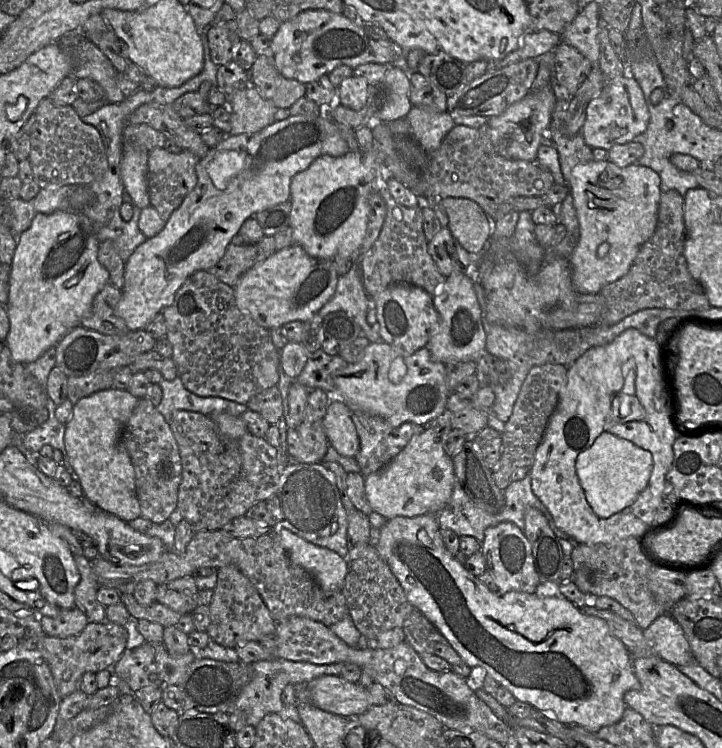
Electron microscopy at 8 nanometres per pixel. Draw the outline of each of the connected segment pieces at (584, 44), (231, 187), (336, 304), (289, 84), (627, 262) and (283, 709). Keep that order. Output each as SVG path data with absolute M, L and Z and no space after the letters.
M594 1L578 12L560 36L563 42L577 49L592 65L599 67L600 49L597 35L600 26L599 4Z
M325 114L317 116L309 115L291 115L288 118L280 121L274 121L272 124L265 127L260 132L247 135L226 135L225 138L214 148L210 148L207 155L203 158L199 158L196 164L197 185L193 191L185 198L183 203L177 208L169 217L165 227L156 236L147 238L147 240L136 248L130 258L125 262L124 273L124 286L122 288L122 294L119 302L115 307L115 315L122 318L130 331L145 329L146 325L152 320L152 318L160 313L166 306L173 302L175 293L186 281L186 279L194 272L199 270L208 271L212 266L223 257L227 247L231 244L232 238L239 233L239 229L242 224L250 217L255 217L255 214L265 210L271 206L290 201L290 183L294 175L307 169L311 163L322 155L330 155L339 157L349 152L349 146L346 141L341 137L337 125L335 122Z
M352 261L351 269L338 277L335 292L331 299L316 313L325 316L335 311L342 311L352 317L362 328L363 336L370 343L381 342L378 325L371 326L366 320L368 295L362 285L356 263Z
M258 56L249 73L249 84L276 108L288 109L306 93L306 84L285 78L275 66L273 57Z
M593 160L572 169L567 186L579 223L579 239L568 259L572 284L578 294L599 294L606 285L629 271L642 245L653 236L662 195L661 179L653 169L638 163L619 167L611 161Z
M264 660L252 663L253 676L250 682L244 687L240 696L232 706L232 711L243 712L246 715L246 724L256 727L267 714L276 713L294 722L301 723L296 705L285 704L282 700L282 692L289 685L308 684L314 679L325 675L339 676L346 666L345 663L333 663L316 665L309 662L290 660Z

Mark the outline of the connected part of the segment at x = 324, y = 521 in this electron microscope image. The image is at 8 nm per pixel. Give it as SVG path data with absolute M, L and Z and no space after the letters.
M291 461L280 473L275 496L279 500L282 514L278 525L274 527L288 529L308 542L336 552L349 562L347 539L348 511L342 502L337 480L332 471L327 469L322 463L307 464Z

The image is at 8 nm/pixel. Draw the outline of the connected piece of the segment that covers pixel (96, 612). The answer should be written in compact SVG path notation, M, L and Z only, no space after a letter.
M84 555L76 556L75 561L80 574L74 591L76 607L87 616L89 623L107 622L106 607L97 599L99 586L91 561Z

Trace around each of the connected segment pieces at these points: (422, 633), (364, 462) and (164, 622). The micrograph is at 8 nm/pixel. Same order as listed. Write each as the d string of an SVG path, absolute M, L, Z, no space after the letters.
M414 609L404 621L401 628L405 641L418 654L432 654L446 660L451 665L451 671L468 678L471 667L459 656L447 639L418 610Z
M352 409L352 421L359 437L359 451L355 460L359 473L364 477L386 466L414 435L424 429L424 426L412 422L394 427L378 415L357 409Z
M121 593L121 603L125 605L131 617L145 619L150 622L161 624L164 627L176 626L181 615L170 607L160 603L142 605L137 602L133 595Z

